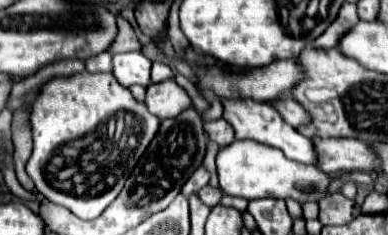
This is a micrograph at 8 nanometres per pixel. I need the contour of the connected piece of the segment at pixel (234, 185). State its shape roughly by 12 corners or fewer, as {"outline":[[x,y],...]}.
{"outline":[[234,141],[216,157],[220,189],[300,205],[334,177],[274,147]]}

